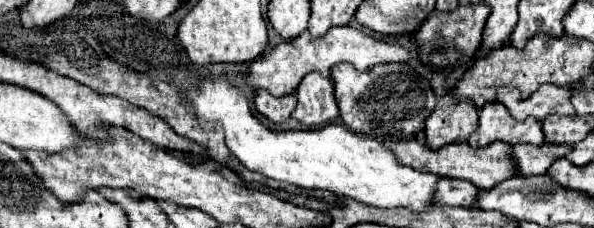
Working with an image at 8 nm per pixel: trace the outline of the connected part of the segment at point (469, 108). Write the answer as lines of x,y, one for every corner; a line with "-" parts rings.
448,92
426,118
426,144
438,150
446,144
466,142
476,128
478,110
474,102
458,102
452,92

